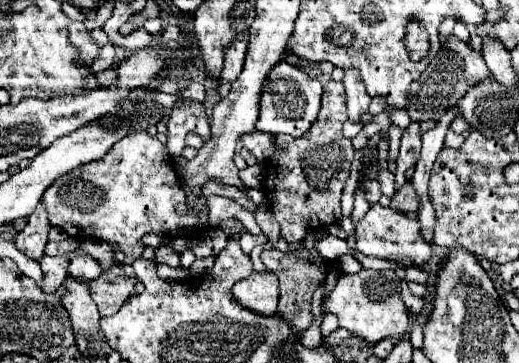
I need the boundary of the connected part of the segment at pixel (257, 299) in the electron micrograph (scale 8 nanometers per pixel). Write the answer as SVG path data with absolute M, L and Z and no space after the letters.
M251 273L247 279L233 285L233 297L253 313L273 317L279 301L279 281L273 273Z

